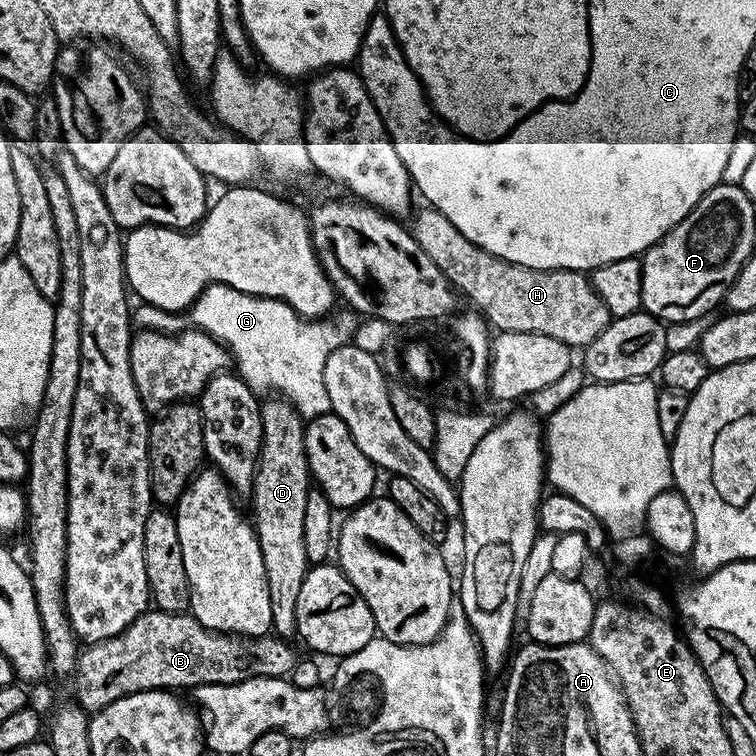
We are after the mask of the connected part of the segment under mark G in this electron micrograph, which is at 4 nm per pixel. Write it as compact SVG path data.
M210 284L186 310L188 324L202 332L209 332L228 349L234 361L235 371L257 394L279 394L305 418L326 416L332 412L330 394L326 394L326 358L343 344L355 341L361 315L351 310L333 311L319 318L298 315L285 300L269 296L251 296L242 290L234 290L225 284Z

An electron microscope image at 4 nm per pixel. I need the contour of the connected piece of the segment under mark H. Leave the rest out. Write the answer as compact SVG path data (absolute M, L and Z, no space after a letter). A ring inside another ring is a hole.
M424 206L411 217L410 231L413 238L430 254L430 262L446 274L453 288L461 297L469 300L497 333L547 334L566 342L573 350L583 350L594 338L606 330L613 320L606 302L598 298L591 279L583 272L570 270L538 270L530 266L518 266L498 258L482 246L474 246L462 230L458 230L437 208Z

